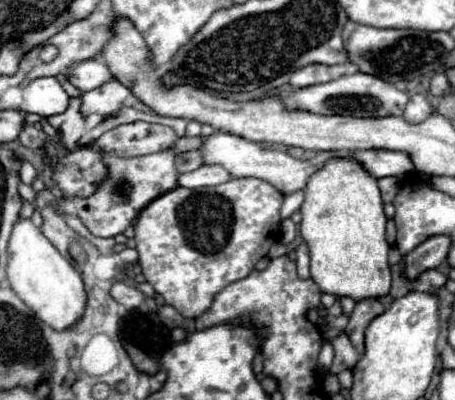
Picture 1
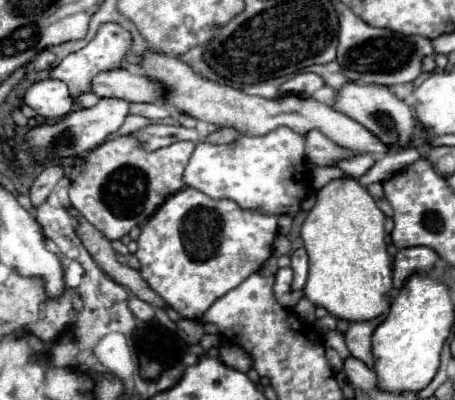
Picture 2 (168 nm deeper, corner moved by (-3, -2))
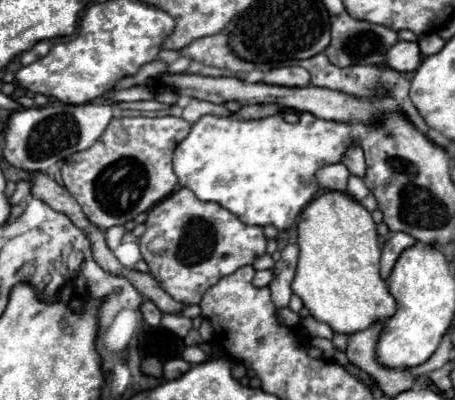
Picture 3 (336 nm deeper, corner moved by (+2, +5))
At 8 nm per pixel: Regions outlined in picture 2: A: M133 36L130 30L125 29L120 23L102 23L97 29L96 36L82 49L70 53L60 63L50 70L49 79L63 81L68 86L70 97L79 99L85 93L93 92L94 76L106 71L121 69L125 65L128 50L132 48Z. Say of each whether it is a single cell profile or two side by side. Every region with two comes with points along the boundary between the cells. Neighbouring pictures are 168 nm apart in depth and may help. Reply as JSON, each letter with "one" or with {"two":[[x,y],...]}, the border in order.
{"A":"one"}

